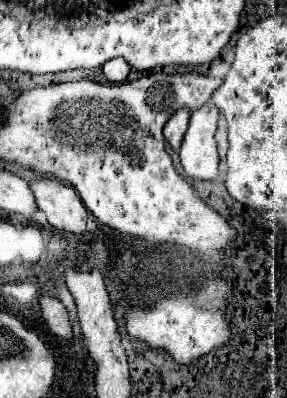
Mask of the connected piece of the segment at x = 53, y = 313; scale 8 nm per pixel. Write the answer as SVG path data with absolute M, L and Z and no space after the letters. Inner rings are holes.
M42 294L40 306L42 306L42 316L44 316L46 324L50 326L50 330L64 340L72 338L72 326L68 320L68 310L60 304L60 300L52 298L50 294Z

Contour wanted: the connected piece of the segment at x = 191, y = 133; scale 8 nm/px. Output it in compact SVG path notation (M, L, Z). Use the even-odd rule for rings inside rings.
M206 102L190 116L190 126L180 148L180 160L190 178L214 180L218 176L220 158L214 140L216 122L218 110L212 106L212 102Z

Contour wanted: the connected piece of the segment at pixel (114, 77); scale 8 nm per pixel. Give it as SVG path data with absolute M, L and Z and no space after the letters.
M112 58L110 62L106 62L102 66L102 72L104 76L114 82L114 84L120 84L128 78L128 72L130 72L130 66L124 62L124 58Z

